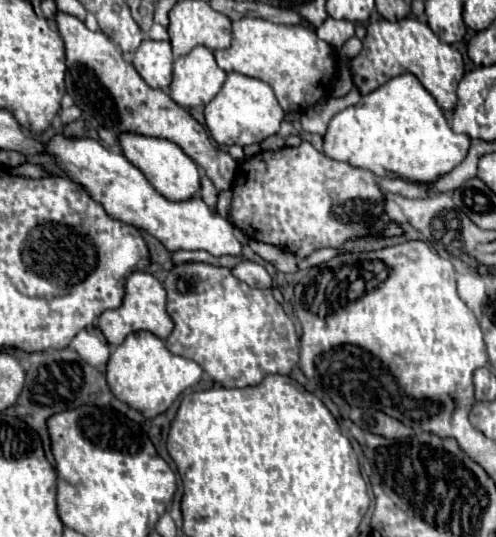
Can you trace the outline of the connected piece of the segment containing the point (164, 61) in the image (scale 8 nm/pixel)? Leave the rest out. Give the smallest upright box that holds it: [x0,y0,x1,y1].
[134,40,172,92]

